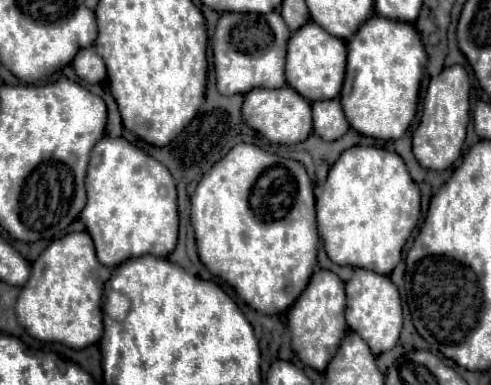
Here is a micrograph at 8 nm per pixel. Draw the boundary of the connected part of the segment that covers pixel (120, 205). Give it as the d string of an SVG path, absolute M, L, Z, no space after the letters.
M104 136L90 154L86 176L88 200L80 220L92 234L98 260L116 268L120 262L140 254L166 258L178 242L176 182L166 166L126 142L124 138Z

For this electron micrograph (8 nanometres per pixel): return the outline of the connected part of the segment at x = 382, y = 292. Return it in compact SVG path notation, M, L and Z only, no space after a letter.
M354 270L352 280L346 282L346 322L352 332L364 338L374 356L392 350L398 344L402 330L402 304L394 282L388 276L370 270Z

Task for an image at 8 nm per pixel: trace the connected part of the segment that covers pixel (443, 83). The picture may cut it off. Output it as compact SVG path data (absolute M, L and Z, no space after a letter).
M462 66L444 68L438 76L430 80L430 86L424 98L422 120L414 130L414 156L422 166L430 170L446 170L460 156L460 150L466 138L466 126L470 120L468 94L470 94L468 72Z

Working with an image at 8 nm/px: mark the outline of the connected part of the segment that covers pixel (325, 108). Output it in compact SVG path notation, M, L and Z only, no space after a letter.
M322 100L312 104L314 110L314 134L322 140L338 140L348 132L348 120L344 118L340 100Z

